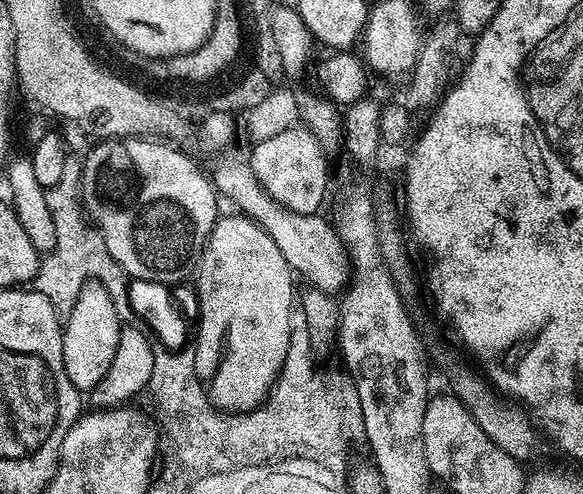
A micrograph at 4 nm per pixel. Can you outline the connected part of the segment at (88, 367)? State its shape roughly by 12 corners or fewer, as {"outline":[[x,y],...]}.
{"outline":[[86,280],[62,324],[76,388],[106,378],[122,327],[117,301]]}

